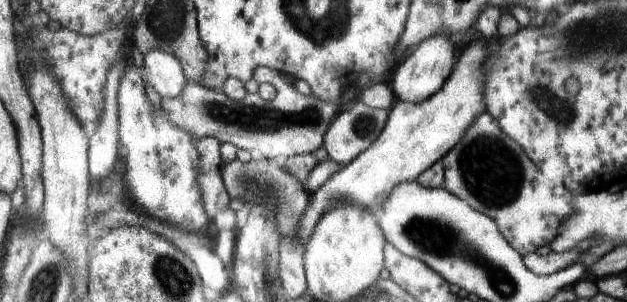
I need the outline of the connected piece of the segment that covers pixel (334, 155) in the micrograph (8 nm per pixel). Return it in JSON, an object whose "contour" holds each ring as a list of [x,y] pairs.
{"contour":[[[356,100],[355,104],[352,104],[352,109],[348,107],[348,110],[342,110],[335,117],[330,129],[326,132],[323,148],[329,155],[329,159],[340,166],[355,161],[364,150],[367,150],[379,139],[379,135],[386,128],[387,118],[388,112],[386,110],[376,109],[367,106],[366,103],[362,103],[360,100]]]}

